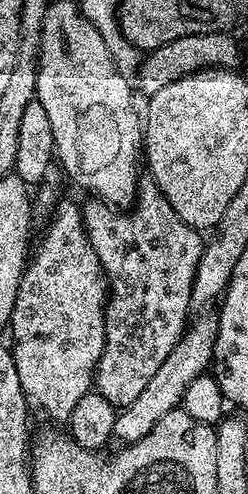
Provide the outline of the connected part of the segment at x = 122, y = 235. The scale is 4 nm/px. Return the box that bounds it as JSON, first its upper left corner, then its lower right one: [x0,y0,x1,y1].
[81,175,204,407]

